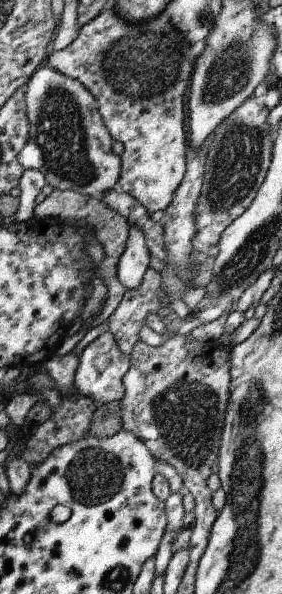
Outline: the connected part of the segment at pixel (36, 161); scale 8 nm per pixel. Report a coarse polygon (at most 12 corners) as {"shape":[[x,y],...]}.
{"shape":[[49,65],[25,88],[25,170],[109,192],[121,156],[99,102]]}

